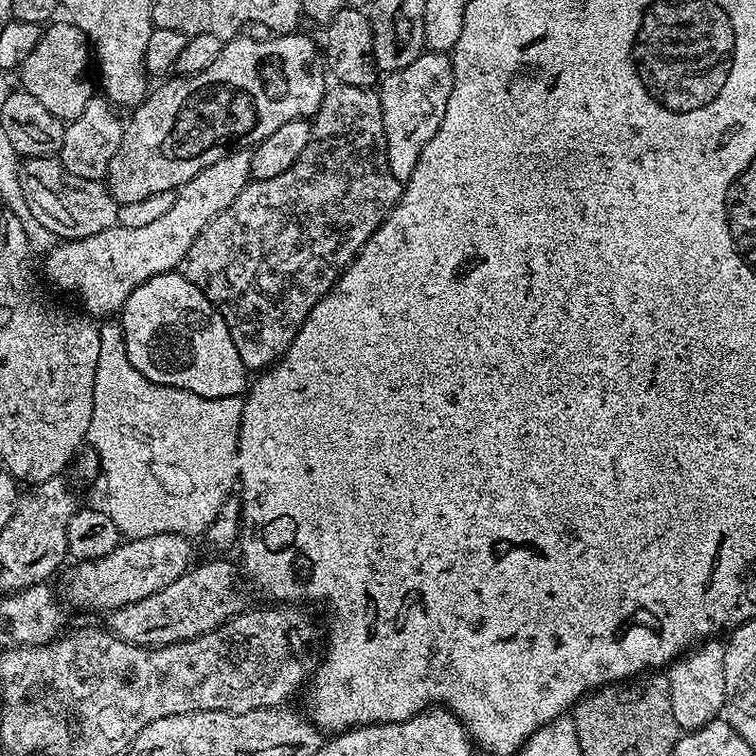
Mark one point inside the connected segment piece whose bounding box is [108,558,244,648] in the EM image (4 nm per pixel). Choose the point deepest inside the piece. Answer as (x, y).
(205, 597)

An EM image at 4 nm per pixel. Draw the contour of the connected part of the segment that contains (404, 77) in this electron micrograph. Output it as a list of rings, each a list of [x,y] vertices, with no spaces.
[[[427,50],[417,60],[410,62],[410,66],[387,73],[379,81],[386,154],[390,162],[390,174],[394,174],[394,178],[406,182],[410,174],[414,174],[414,166],[418,166],[418,158],[422,150],[426,150],[426,142],[438,134],[438,126],[442,126],[442,118],[446,118],[446,102],[450,102],[453,86],[451,55]]]

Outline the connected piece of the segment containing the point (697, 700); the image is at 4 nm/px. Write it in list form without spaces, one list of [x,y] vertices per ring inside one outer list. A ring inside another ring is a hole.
[[[719,639],[705,640],[691,650],[685,651],[680,659],[672,661],[666,675],[669,680],[668,694],[671,709],[681,733],[698,730],[723,713],[726,698],[726,670],[724,669],[724,644]]]

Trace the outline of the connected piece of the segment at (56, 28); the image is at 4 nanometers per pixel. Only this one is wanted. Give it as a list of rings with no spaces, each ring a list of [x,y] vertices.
[[[52,22],[41,31],[38,46],[34,46],[34,54],[26,58],[18,76],[23,91],[34,94],[50,114],[54,114],[65,122],[78,118],[82,110],[86,110],[86,102],[94,95],[94,80],[88,77],[90,68],[90,45],[88,39],[71,22],[56,24]]]

